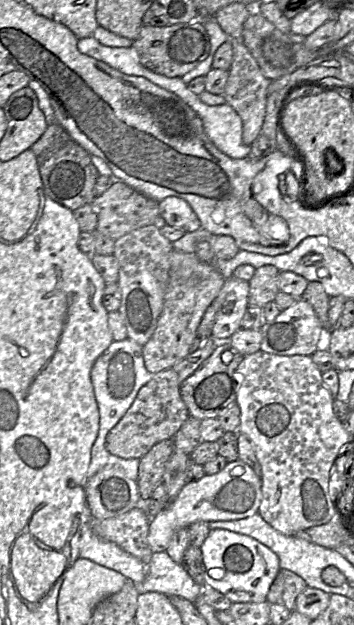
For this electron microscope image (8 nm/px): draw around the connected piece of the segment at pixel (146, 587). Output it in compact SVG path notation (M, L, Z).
M167 552L153 553L147 563L147 575L140 584L135 584L139 594L159 592L167 596L178 596L194 603L202 594L198 585L182 564L171 559Z

